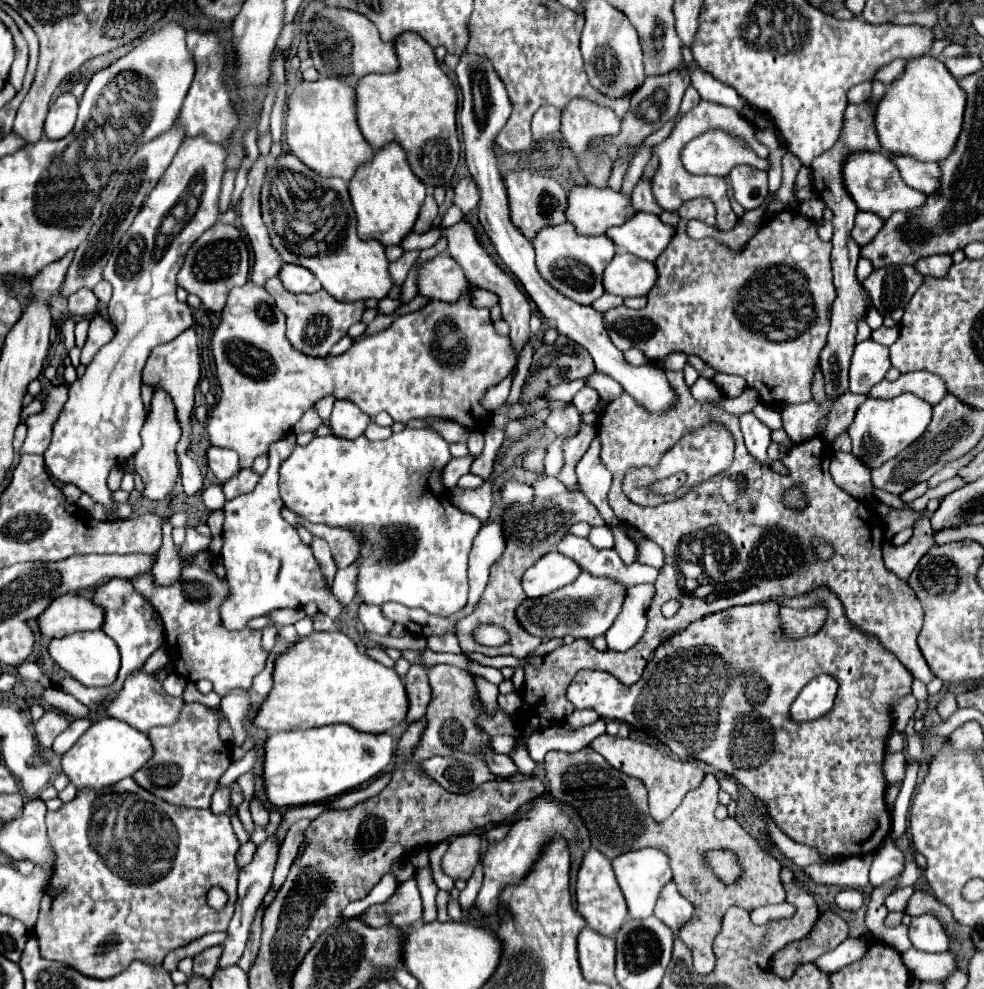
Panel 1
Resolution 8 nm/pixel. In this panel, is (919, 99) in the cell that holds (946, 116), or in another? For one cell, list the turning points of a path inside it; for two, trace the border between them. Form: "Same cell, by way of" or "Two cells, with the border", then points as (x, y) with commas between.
Same cell, by way of (932, 115)

